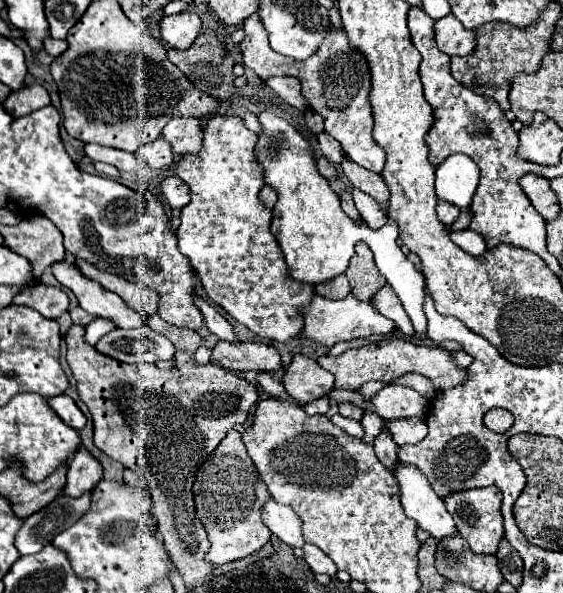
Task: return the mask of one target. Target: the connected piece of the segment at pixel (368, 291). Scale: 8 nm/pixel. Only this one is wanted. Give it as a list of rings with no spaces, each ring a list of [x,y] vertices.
[[[364,242],[356,244],[356,254],[350,260],[346,276],[352,284],[352,294],[358,300],[370,300],[386,284],[386,278],[378,272],[374,264],[374,256],[368,244]]]

